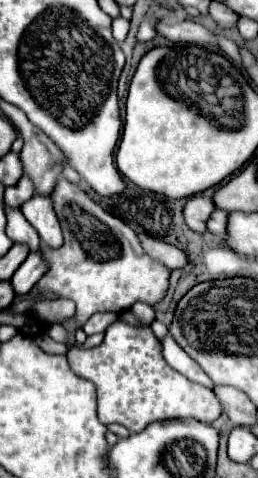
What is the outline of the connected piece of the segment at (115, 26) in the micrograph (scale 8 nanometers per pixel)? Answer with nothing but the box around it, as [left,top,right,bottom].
[112,17,128,43]

